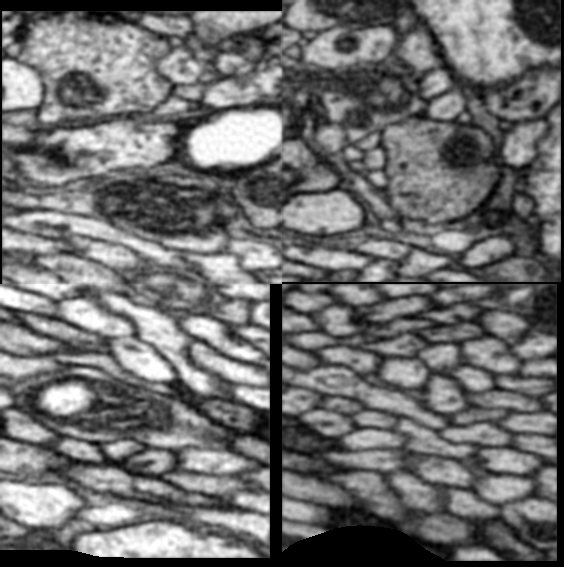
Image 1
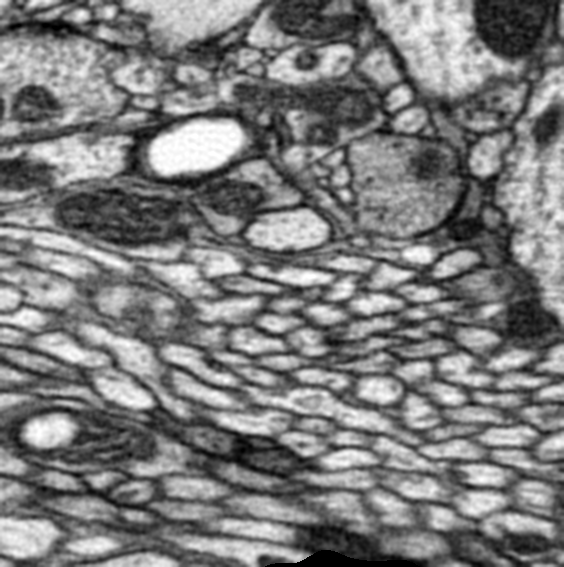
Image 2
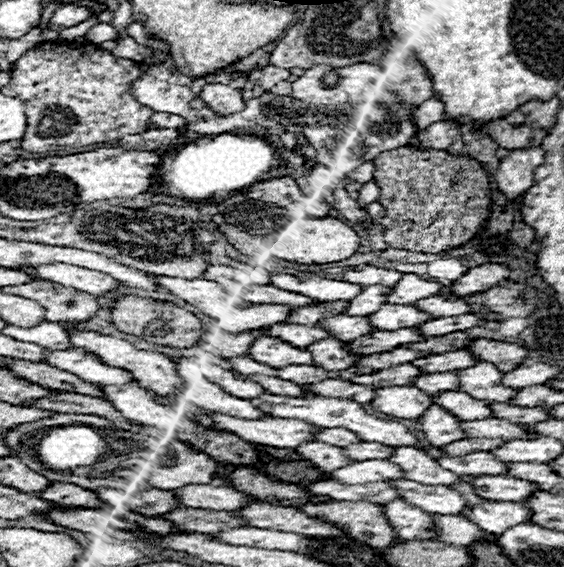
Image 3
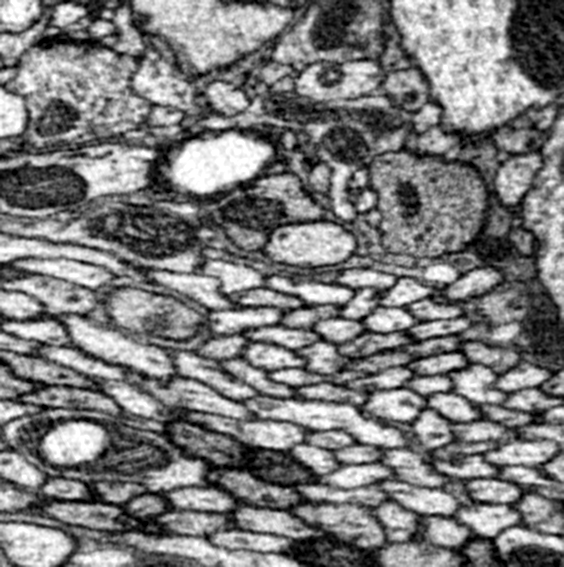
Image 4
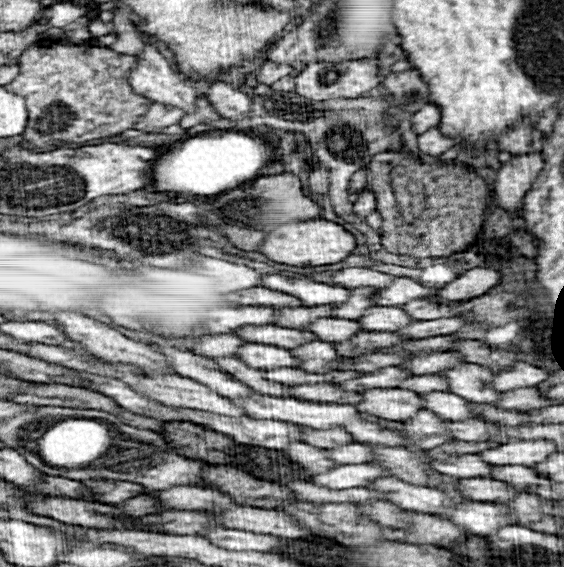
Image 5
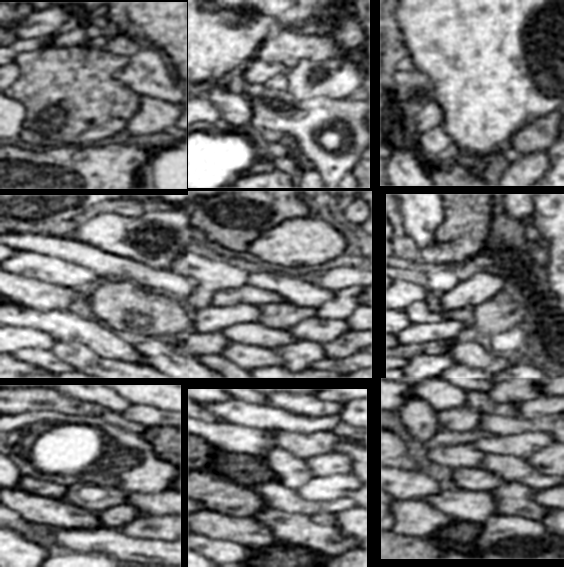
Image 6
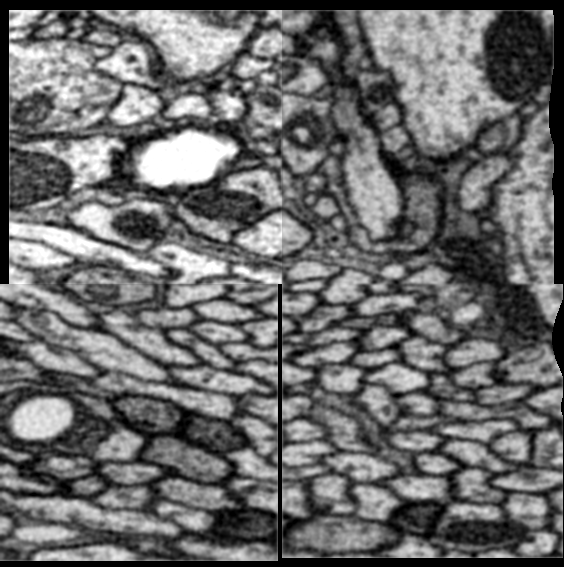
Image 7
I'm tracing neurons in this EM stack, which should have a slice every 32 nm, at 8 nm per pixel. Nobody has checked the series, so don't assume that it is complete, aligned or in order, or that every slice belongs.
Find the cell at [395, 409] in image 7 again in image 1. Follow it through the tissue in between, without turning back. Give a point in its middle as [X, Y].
[448, 395]

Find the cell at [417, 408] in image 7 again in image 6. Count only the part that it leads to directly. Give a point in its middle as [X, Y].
[460, 419]

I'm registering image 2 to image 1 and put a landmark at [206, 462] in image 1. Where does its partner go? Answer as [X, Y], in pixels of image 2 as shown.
[192, 490]

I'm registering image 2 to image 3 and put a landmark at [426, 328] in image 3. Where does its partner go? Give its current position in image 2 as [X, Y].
[399, 315]

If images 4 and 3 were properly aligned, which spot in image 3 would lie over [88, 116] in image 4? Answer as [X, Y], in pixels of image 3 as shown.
[86, 120]

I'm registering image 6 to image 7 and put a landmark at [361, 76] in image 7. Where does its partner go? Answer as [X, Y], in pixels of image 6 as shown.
[401, 78]

